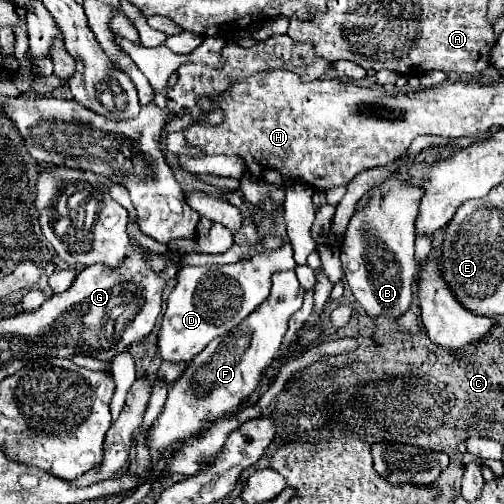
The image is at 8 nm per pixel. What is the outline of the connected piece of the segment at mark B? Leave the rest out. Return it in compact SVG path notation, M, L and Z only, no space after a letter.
M407 164L399 166L397 174L381 186L375 186L373 202L365 210L351 216L343 244L343 272L355 300L365 308L367 316L403 316L413 306L413 284L417 274L415 262L415 216L419 210L419 188L399 184L407 176Z

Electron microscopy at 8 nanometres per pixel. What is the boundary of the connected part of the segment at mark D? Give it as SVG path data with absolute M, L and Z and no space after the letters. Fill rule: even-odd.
M289 238L277 250L267 250L251 260L235 264L207 264L183 266L177 272L177 286L169 294L167 310L159 330L161 360L171 364L187 364L193 360L213 338L233 330L257 306L261 306L271 292L271 276L281 270L295 268L293 246Z

